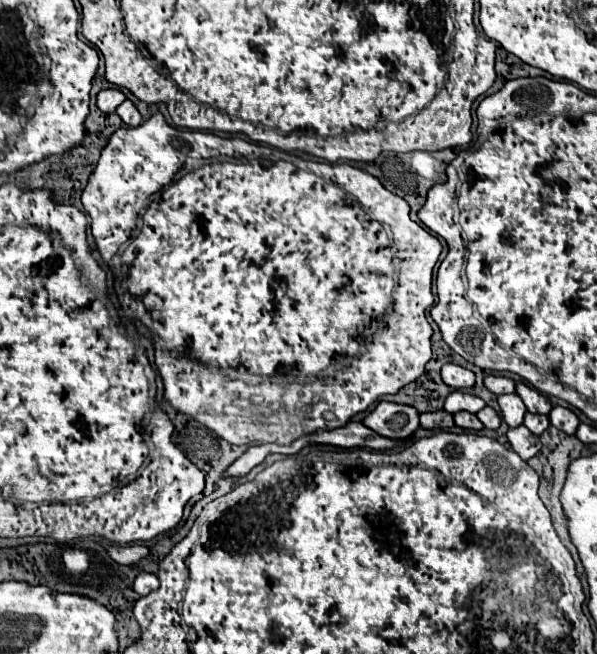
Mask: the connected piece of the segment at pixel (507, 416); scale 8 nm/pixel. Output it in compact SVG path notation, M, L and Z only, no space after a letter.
M516 393L500 395L498 403L500 403L500 409L502 409L502 417L504 417L504 421L510 427L522 425L522 419L526 415L526 405L524 405L524 401Z

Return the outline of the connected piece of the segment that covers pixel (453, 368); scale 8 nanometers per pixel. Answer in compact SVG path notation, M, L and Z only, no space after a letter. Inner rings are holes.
M448 363L442 367L442 381L454 389L466 389L474 385L474 373L456 363Z

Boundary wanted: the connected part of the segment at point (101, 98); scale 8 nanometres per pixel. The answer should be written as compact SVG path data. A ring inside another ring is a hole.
M102 89L102 91L98 93L96 105L98 105L104 113L112 113L112 111L116 111L116 107L118 107L124 99L126 99L126 97L124 97L124 93L122 93L120 89Z

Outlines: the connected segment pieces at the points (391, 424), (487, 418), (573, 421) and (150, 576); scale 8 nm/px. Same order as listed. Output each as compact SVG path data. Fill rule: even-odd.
M380 401L374 411L364 417L364 425L392 439L406 439L420 427L420 413L410 405Z
M484 407L482 411L478 411L476 413L478 415L478 419L484 423L484 427L486 429L498 429L500 427L500 417L498 417L498 413L492 409L492 407Z
M556 405L550 411L550 421L552 421L552 425L556 429L560 429L560 431L564 431L568 435L574 435L576 429L578 429L578 425L580 425L580 419L576 417L576 413L572 413L570 409L560 407L560 405Z
M140 573L134 581L134 591L138 595L148 595L158 589L158 577L154 573Z

